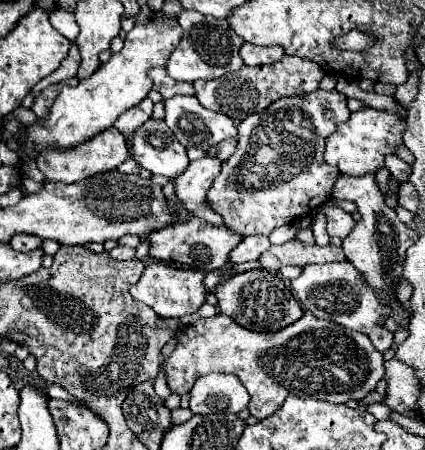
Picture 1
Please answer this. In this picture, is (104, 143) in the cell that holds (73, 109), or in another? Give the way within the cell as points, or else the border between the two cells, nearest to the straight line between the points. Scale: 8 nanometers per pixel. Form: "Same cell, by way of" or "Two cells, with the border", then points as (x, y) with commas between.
Two cells, with the border (36, 160), (41, 156), (41, 152), (46, 149), (76, 148), (76, 145), (84, 144), (88, 139), (114, 126)

